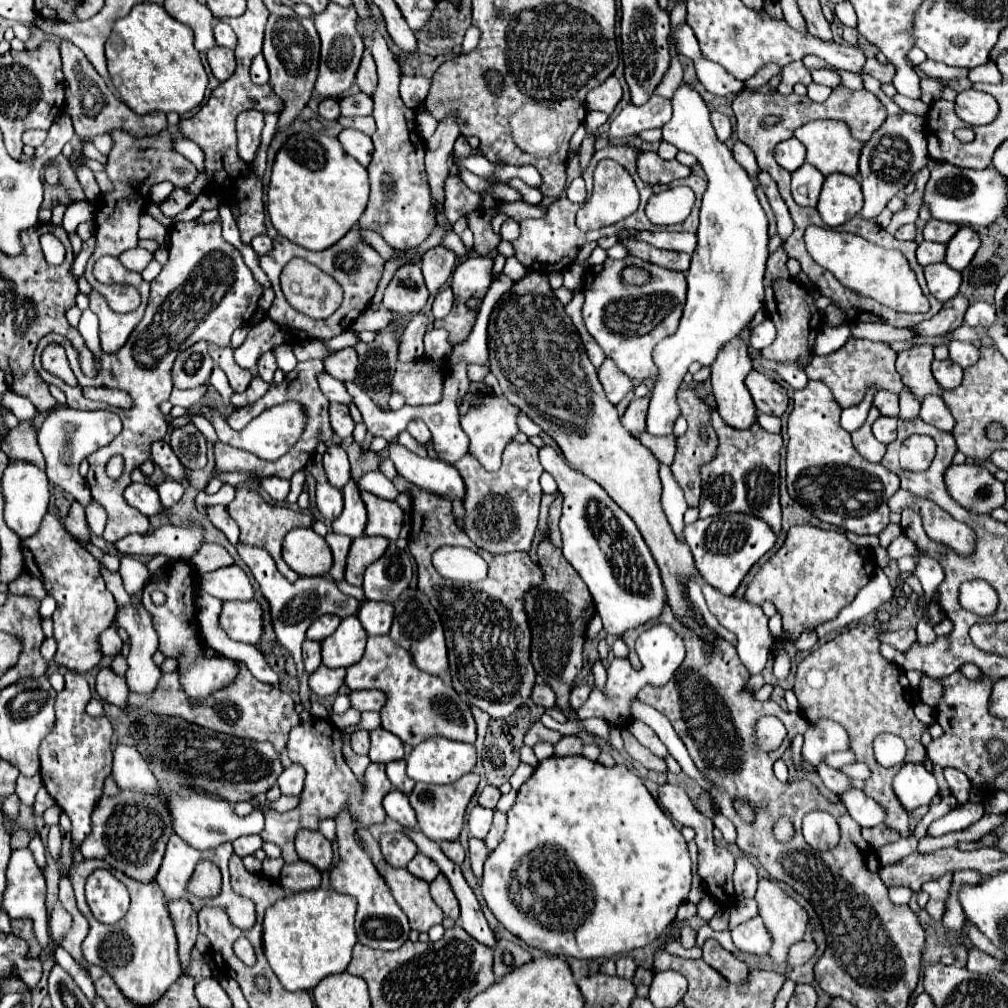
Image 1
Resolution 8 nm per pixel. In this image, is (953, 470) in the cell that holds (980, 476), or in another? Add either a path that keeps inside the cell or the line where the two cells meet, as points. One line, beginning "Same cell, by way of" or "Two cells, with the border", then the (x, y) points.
Same cell, by way of (969, 486)

